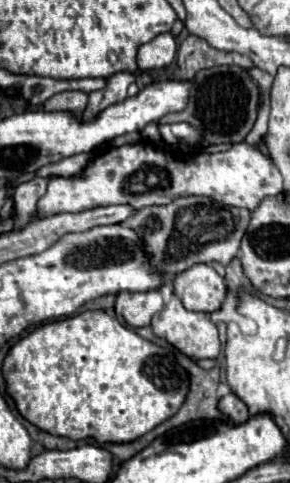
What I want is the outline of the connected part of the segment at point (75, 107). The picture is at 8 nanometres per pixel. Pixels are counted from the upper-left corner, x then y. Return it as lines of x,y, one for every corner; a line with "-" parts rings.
71,90
71,92
59,92
55,96
51,96
45,104
43,110
69,110
73,114
83,114
87,106
87,94
79,92
79,90

